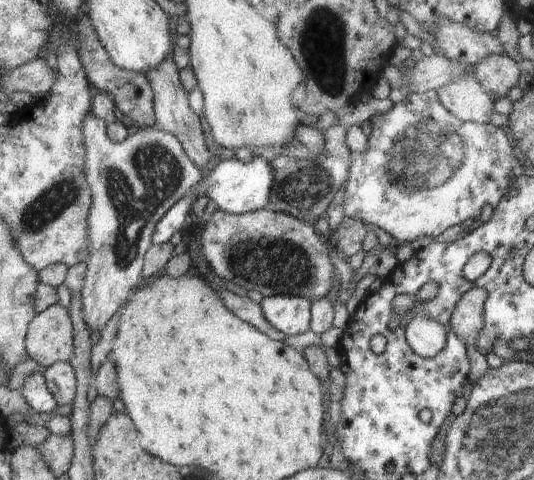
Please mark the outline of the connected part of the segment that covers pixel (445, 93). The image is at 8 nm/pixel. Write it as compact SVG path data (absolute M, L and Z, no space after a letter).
M467 73L453 79L449 84L439 87L436 91L439 102L463 122L477 124L490 122L490 112L494 101L483 90L475 75Z

